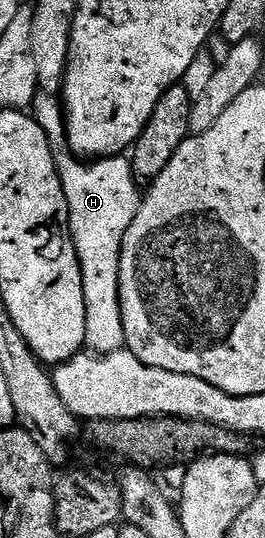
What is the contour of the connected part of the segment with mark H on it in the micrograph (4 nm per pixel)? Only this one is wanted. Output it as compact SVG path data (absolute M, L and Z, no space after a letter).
M37 94L31 104L31 114L47 133L53 160L61 175L63 193L67 197L69 231L73 234L77 260L83 273L83 297L87 305L85 342L88 350L93 353L122 350L125 347L125 329L119 297L121 246L143 198L142 192L137 192L139 180L133 176L133 164L124 154L92 161L82 161L74 155L65 134L63 103L56 94Z

